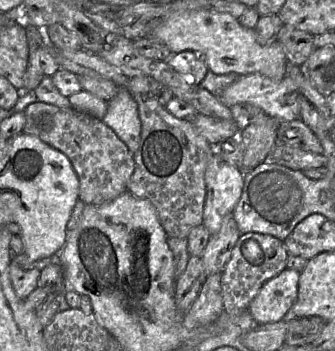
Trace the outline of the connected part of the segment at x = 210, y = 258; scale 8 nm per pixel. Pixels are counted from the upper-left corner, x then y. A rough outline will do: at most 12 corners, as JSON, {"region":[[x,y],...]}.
{"region":[[233,214],[201,255],[207,277],[222,273],[240,235]]}

